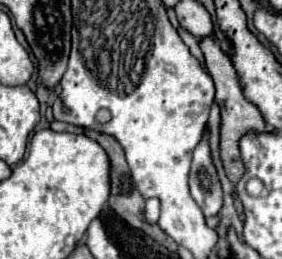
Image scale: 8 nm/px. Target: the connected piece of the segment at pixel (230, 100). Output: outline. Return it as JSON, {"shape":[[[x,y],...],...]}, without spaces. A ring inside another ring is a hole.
{"shape":[[[202,37],[200,39],[200,49],[204,53],[204,65],[206,65],[206,71],[210,73],[210,77],[214,79],[214,85],[216,85],[216,105],[220,107],[220,159],[224,163],[224,169],[226,169],[226,175],[232,183],[238,183],[242,173],[244,173],[244,165],[240,161],[240,151],[238,151],[238,139],[248,131],[248,129],[254,129],[258,133],[266,131],[266,121],[262,119],[260,111],[242,95],[242,87],[238,83],[238,77],[236,77],[236,69],[230,61],[230,57],[218,47],[218,43],[212,39],[212,37]]]}

